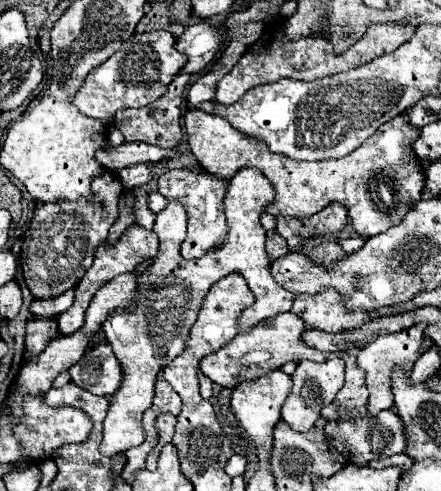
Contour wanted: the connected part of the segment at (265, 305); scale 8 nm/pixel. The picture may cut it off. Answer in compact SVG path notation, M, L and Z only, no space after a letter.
M239 170L229 182L225 194L225 216L229 224L227 240L221 248L217 248L217 254L205 254L197 260L183 260L179 254L179 246L187 230L187 215L183 206L179 206L179 202L167 202L167 206L157 214L155 232L159 236L159 254L153 264L137 276L137 298L133 308L113 310L101 326L123 368L123 382L111 396L111 410L107 412L103 426L103 442L99 446L103 454L113 456L143 442L145 434L141 418L153 404L157 374L187 348L189 330L199 316L203 298L215 284L215 274L237 272L255 294L255 303L245 309L238 320L240 332L252 329L262 321L261 318L264 320L291 310L295 296L283 290L283 286L279 286L271 276L269 254L265 250L265 230L259 224L259 216L273 196L275 192L271 182L259 170Z

